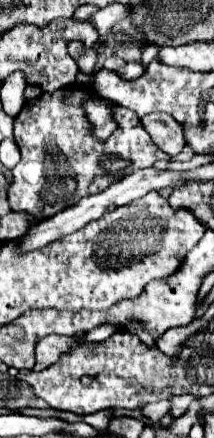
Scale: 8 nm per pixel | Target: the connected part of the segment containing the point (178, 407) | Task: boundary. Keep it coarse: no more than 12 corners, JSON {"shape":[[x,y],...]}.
{"shape":[[189,395],[171,399],[173,417],[183,415],[187,411],[191,397]]}

